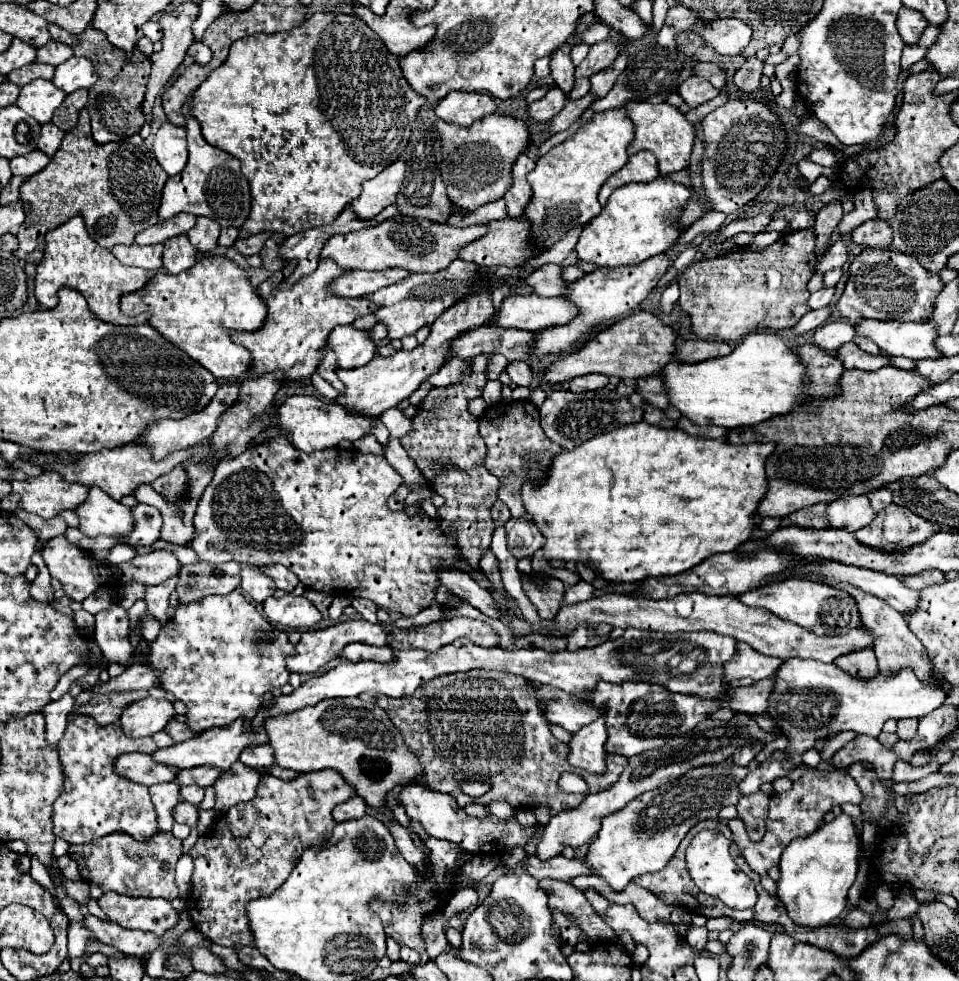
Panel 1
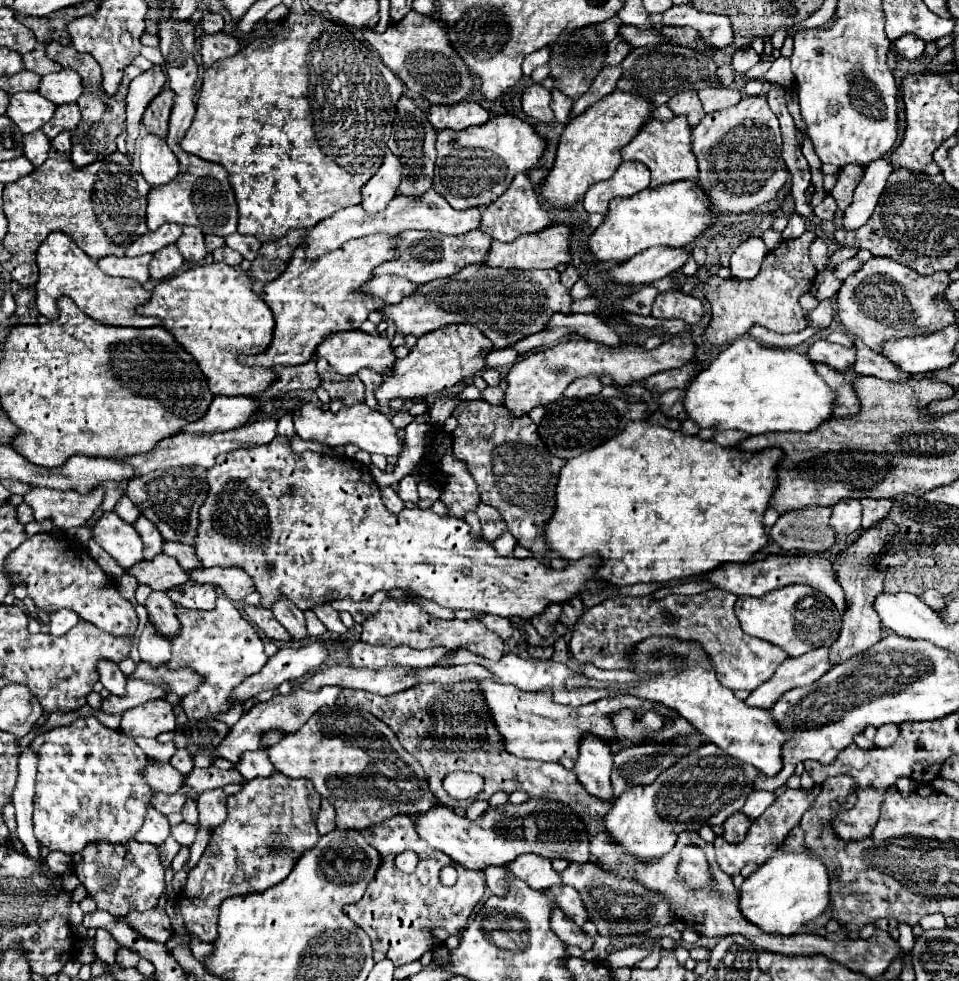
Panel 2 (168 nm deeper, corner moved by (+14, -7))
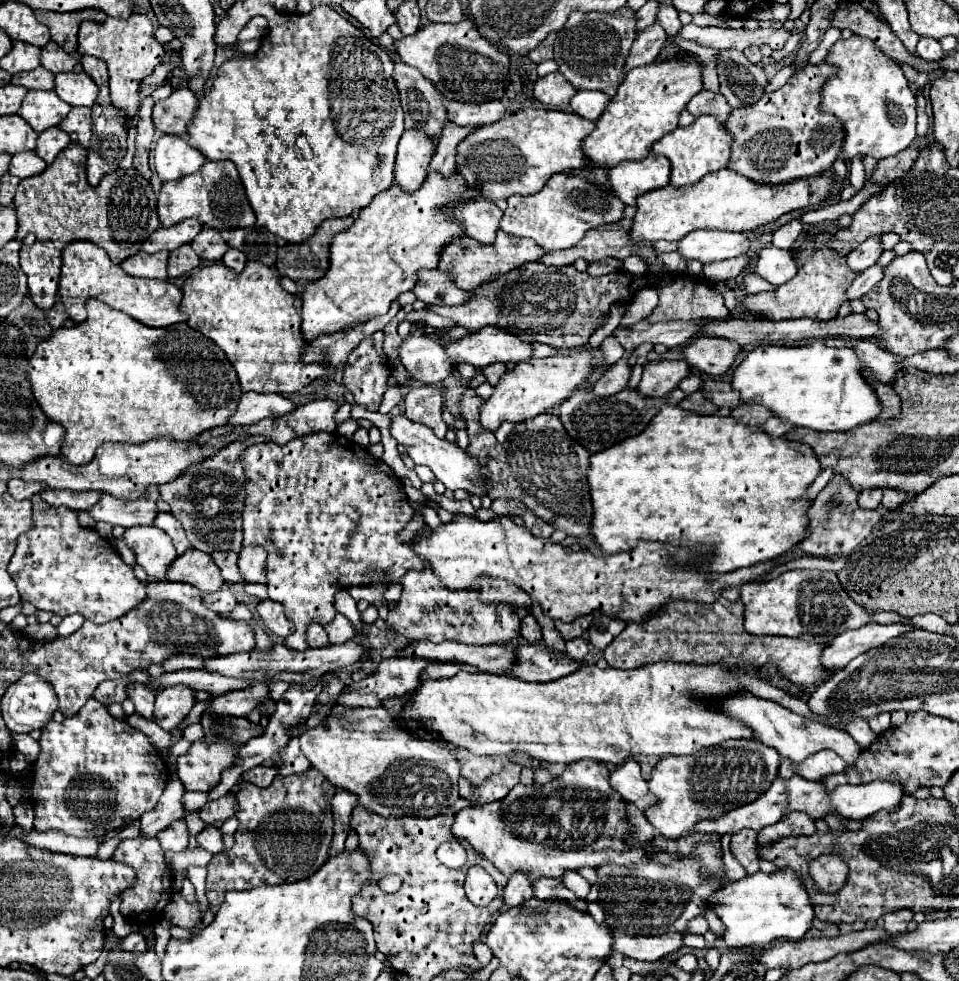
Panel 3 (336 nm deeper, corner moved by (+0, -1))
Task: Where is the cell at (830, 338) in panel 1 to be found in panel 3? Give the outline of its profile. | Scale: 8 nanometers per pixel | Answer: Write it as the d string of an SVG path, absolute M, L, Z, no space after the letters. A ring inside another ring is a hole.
M855 340L853 342L853 352L857 354L857 358L863 362L865 368L869 368L873 372L873 378L877 382L889 384L891 378L897 374L897 358L893 354L889 354L887 350L875 346L873 340Z

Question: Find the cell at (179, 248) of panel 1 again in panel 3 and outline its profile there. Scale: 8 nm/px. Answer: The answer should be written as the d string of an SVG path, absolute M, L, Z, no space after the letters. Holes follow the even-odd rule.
M191 244L187 246L179 246L179 250L173 250L169 254L169 264L167 264L167 274L171 278L177 278L177 276L185 276L189 274L193 268L199 266L199 256L193 252Z

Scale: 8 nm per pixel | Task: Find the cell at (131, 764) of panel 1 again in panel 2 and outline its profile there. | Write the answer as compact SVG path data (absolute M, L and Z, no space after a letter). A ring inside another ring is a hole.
M169 762L147 764L143 770L143 776L153 792L165 792L165 794L179 792L179 788L185 782L185 776L177 772Z

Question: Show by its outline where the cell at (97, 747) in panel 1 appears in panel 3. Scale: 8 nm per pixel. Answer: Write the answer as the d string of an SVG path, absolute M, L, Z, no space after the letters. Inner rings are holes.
M89 698L75 716L63 722L51 720L43 728L39 744L41 754L33 764L35 780L31 794L37 832L59 830L65 836L99 838L111 830L119 830L129 818L141 818L141 814L153 810L167 784L167 766L147 736L113 718L105 704L95 698ZM85 782L101 784L109 800L99 802L115 806L111 810L91 810L97 802L85 800Z

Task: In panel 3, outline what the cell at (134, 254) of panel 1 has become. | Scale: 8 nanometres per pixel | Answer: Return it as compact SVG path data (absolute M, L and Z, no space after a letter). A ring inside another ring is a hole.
M137 252L129 256L127 260L123 260L121 268L131 276L167 280L167 256L169 252L159 252L159 254Z

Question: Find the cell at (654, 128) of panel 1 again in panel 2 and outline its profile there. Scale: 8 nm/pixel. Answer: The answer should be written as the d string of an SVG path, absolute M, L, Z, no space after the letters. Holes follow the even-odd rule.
M675 116L671 122L649 120L631 140L631 148L623 148L621 156L623 160L643 162L651 170L651 188L677 180L695 180L699 176L697 160L691 150L691 126L685 116Z

